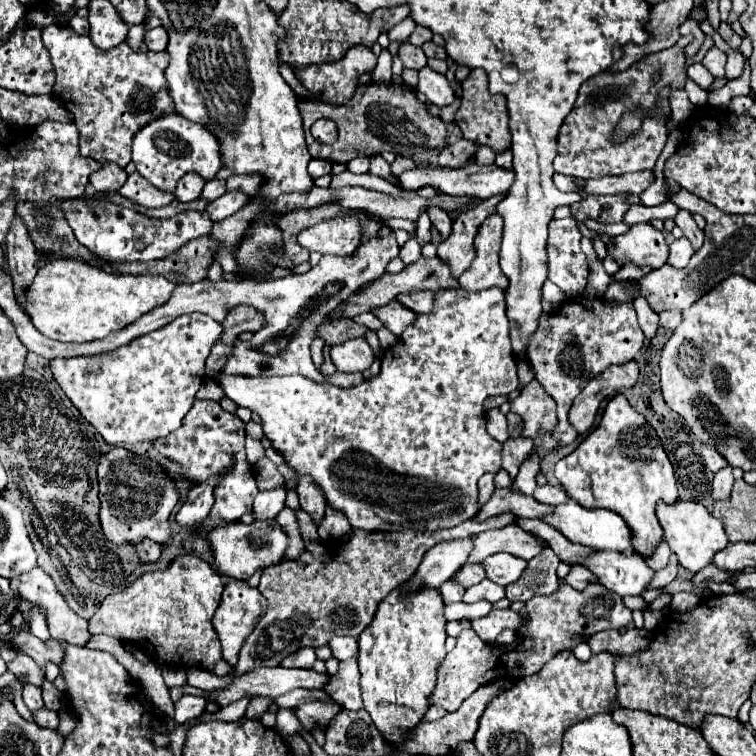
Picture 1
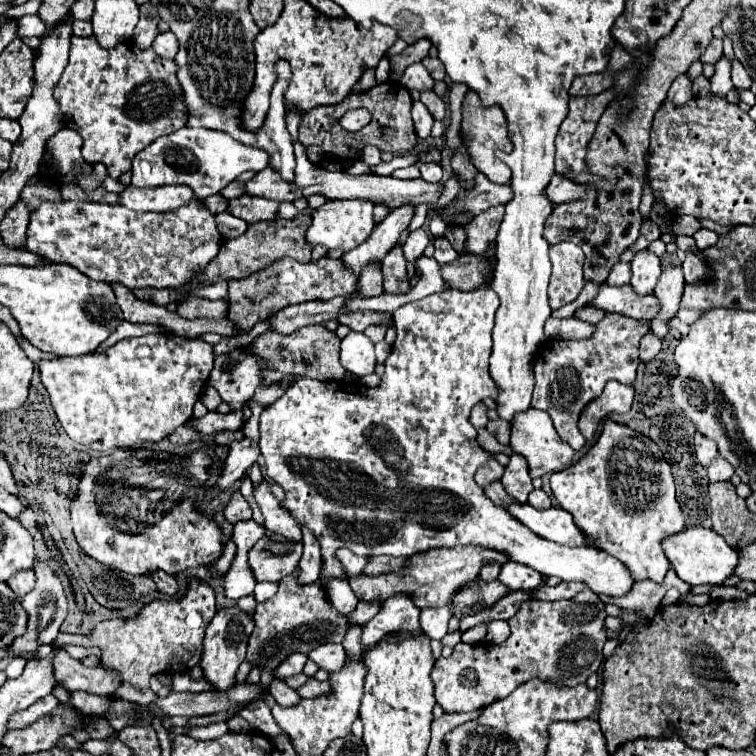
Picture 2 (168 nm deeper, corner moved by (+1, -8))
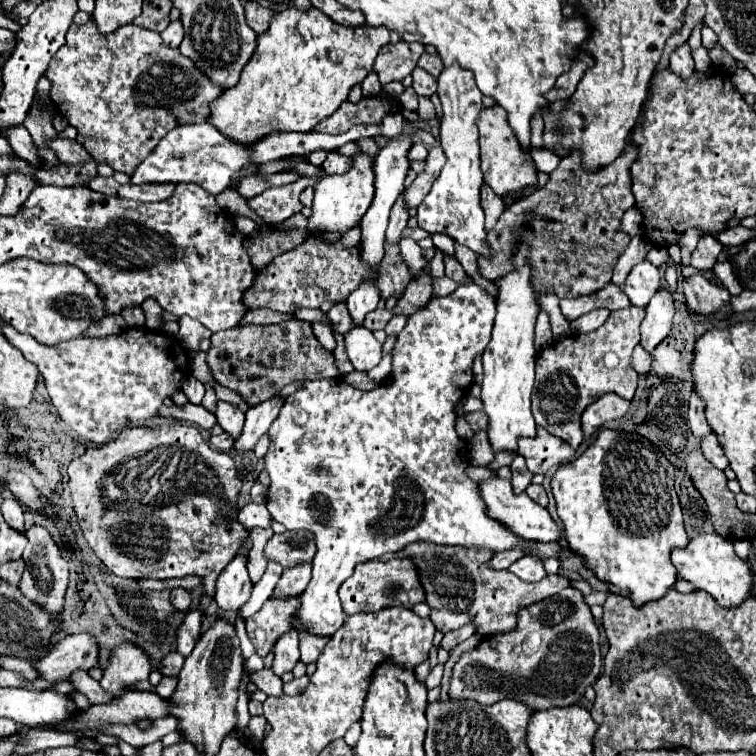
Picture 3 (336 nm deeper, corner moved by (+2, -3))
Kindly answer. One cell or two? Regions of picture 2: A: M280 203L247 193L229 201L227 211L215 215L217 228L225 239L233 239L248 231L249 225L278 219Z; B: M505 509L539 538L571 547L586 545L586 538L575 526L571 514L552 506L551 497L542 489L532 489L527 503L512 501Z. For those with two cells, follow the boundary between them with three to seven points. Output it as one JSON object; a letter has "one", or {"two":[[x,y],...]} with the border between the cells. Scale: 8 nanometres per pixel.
{"A":{"two":[[227,212],[240,217],[249,224]]},"B":{"two":[[527,503],[540,509],[552,506]]}}

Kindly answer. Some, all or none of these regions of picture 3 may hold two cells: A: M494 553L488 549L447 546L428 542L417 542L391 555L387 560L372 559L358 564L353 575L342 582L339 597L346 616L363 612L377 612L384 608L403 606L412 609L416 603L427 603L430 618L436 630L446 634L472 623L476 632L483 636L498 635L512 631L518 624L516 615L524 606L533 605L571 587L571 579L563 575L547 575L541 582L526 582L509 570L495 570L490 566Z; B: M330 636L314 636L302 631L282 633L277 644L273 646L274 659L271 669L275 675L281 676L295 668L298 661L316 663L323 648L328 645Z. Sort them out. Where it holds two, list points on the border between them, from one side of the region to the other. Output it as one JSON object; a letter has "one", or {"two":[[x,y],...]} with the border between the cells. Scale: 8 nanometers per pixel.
{"A":{"two":[[394,555],[408,556],[413,560],[417,567],[421,587],[425,593],[424,602]]},"B":{"two":[[299,631],[297,648],[300,660]]}}

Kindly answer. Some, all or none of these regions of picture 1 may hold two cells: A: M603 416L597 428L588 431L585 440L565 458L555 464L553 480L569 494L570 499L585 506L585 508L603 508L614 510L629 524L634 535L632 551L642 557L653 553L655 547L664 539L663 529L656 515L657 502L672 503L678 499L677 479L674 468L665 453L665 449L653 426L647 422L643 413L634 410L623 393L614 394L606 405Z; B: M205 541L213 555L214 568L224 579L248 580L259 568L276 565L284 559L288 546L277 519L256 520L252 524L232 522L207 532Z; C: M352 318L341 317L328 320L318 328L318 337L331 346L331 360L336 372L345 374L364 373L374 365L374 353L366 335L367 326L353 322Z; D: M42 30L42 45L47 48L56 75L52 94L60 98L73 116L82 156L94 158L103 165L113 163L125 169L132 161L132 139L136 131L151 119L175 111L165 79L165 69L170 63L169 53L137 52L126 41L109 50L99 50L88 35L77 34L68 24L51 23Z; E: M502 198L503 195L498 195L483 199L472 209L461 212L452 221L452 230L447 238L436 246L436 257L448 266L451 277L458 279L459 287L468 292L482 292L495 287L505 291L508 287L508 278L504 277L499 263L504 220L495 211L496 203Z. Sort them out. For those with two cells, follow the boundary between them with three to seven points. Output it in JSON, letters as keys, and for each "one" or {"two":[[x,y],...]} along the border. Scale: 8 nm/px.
{"A":"one","B":"one","C":{"two":[[365,337],[353,337],[331,346]]},"D":"one","E":{"two":[[495,213],[491,213],[478,226],[473,238],[474,256],[469,267],[457,278]]}}

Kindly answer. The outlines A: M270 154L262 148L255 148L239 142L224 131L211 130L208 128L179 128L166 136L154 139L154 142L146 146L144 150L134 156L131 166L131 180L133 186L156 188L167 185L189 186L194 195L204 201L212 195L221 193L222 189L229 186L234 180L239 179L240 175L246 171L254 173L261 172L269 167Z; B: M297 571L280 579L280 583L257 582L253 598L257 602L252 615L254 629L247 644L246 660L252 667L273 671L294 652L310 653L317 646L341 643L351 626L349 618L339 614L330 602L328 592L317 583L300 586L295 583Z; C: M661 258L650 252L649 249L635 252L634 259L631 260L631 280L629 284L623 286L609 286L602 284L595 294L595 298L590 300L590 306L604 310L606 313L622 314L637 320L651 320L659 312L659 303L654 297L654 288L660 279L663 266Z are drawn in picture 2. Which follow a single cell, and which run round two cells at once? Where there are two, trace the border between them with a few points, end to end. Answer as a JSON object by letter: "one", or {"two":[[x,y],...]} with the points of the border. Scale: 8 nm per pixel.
{"A":"one","B":{"two":[[278,583],[277,589],[270,597],[257,603]]},"C":{"two":[[629,284],[636,293],[653,293]]}}

